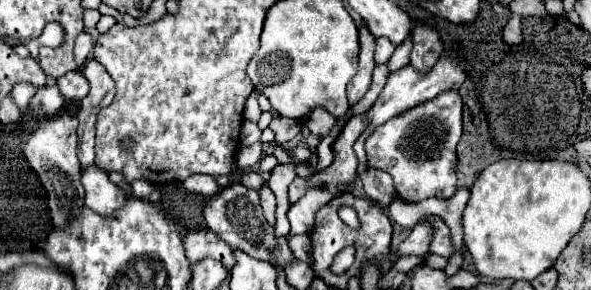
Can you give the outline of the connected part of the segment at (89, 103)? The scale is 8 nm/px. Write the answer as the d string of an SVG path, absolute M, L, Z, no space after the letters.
M93 57L87 59L83 73L91 85L91 91L81 101L81 111L77 113L77 119L79 119L77 135L79 135L81 167L89 167L95 163L95 149L93 149L93 145L95 145L95 119L97 119L97 113L113 101L115 85L113 85L113 79L109 77L109 73L105 73L105 67L99 61L93 61Z

